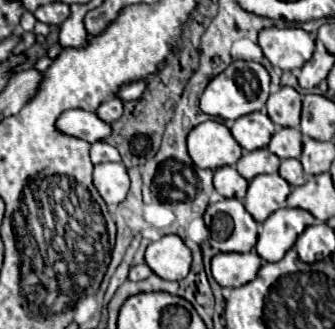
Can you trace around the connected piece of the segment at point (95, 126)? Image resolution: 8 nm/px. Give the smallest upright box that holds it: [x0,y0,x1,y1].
[55,109,111,143]

